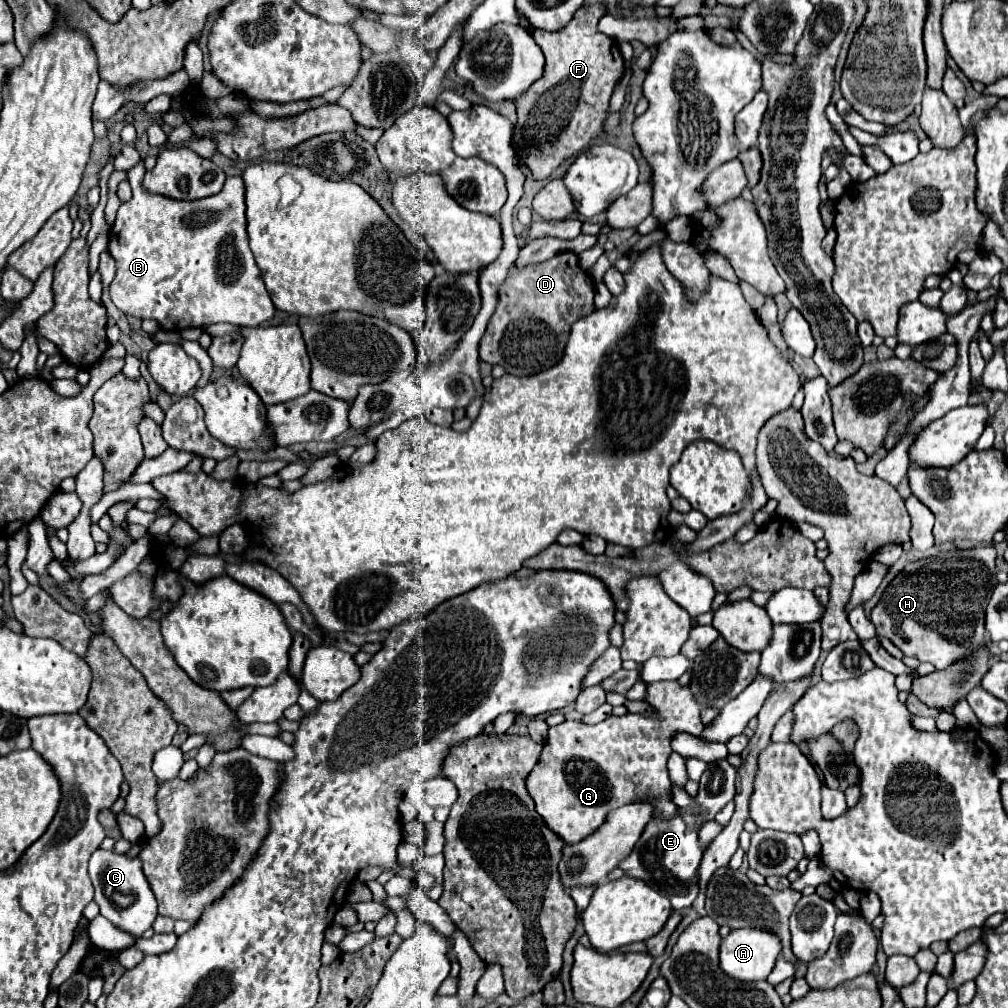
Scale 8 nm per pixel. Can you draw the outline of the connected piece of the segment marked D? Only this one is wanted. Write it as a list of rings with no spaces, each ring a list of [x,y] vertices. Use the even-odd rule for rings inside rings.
[[[559,253],[553,259],[517,271],[511,267],[509,277],[501,285],[497,313],[481,339],[479,357],[491,365],[505,367],[507,373],[517,377],[551,369],[565,353],[571,325],[593,311],[593,281],[581,269],[577,253]]]

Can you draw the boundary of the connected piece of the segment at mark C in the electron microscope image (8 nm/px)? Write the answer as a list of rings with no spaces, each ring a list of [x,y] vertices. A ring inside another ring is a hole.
[[[97,849],[89,859],[89,875],[95,885],[95,903],[101,907],[101,915],[107,917],[121,931],[141,937],[157,919],[157,901],[141,871],[141,861],[127,859],[113,851]],[[123,899],[123,901],[121,901]]]

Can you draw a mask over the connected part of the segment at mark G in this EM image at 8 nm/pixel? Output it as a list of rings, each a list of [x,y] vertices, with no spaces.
[[[675,681],[649,685],[647,703],[657,709],[657,717],[627,713],[623,717],[613,715],[597,725],[565,721],[549,729],[541,759],[527,777],[527,789],[545,825],[565,843],[589,837],[605,823],[609,811],[637,801],[651,803],[655,819],[679,817],[667,775],[669,743],[681,731],[701,735],[705,725],[699,719],[697,701],[689,697],[689,689],[679,687]]]

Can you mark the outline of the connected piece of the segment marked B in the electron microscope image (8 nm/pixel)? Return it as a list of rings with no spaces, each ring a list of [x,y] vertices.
[[[141,163],[129,169],[133,197],[119,207],[117,219],[109,231],[109,253],[117,261],[117,275],[109,285],[109,295],[117,309],[127,317],[155,319],[163,329],[171,331],[205,327],[209,323],[257,327],[269,321],[275,313],[275,305],[267,295],[259,267],[249,249],[243,179],[227,177],[223,189],[217,195],[181,201],[145,191],[143,175],[145,169]]]

